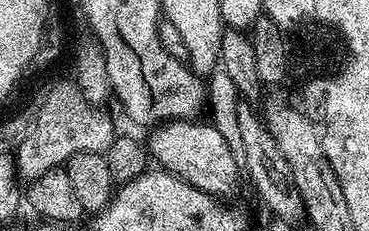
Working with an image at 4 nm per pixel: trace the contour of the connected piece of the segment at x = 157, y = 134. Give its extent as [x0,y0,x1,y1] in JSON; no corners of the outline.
[145,121,241,200]

